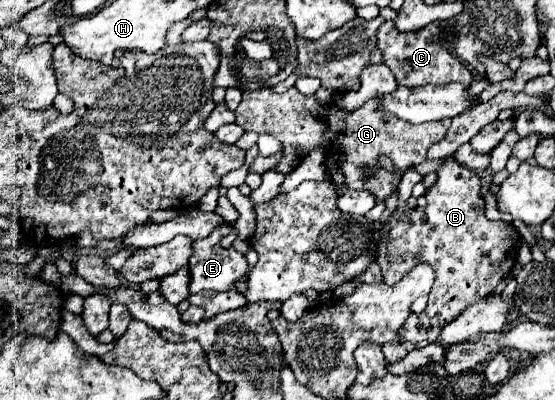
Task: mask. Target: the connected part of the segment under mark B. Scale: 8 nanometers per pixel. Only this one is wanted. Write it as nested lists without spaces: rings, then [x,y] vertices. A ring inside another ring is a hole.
[[[446,160],[436,170],[436,176],[438,176],[436,184],[426,190],[428,204],[424,208],[410,210],[408,212],[410,214],[410,222],[406,222],[406,224],[398,222],[396,218],[390,218],[390,222],[384,228],[384,232],[388,232],[388,238],[384,234],[382,240],[380,240],[380,256],[377,257],[376,261],[380,264],[381,274],[384,278],[384,283],[387,285],[393,286],[408,273],[410,268],[414,268],[416,264],[422,264],[422,262],[430,264],[434,268],[434,272],[436,272],[434,288],[430,290],[426,310],[422,314],[418,314],[418,316],[412,314],[406,320],[406,324],[398,330],[396,338],[382,346],[384,358],[388,362],[402,360],[408,352],[432,344],[436,340],[436,336],[440,334],[440,328],[444,328],[444,324],[450,324],[452,320],[456,320],[456,316],[460,316],[476,300],[480,300],[486,294],[490,294],[496,288],[496,284],[502,278],[506,278],[508,272],[516,264],[514,254],[518,252],[520,236],[518,236],[518,232],[516,232],[516,228],[512,224],[508,224],[508,222],[490,222],[484,216],[484,200],[480,196],[480,178],[472,170],[462,168],[456,160]]]

